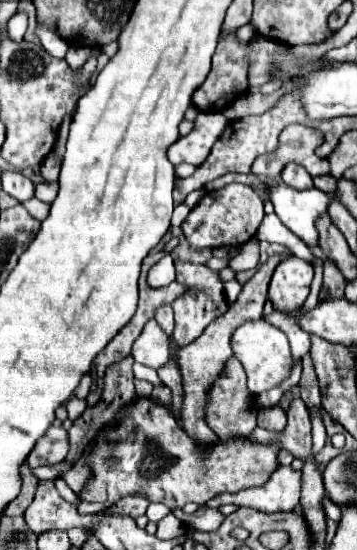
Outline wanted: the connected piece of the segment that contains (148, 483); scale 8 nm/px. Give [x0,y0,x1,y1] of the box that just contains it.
[80,399,282,509]

